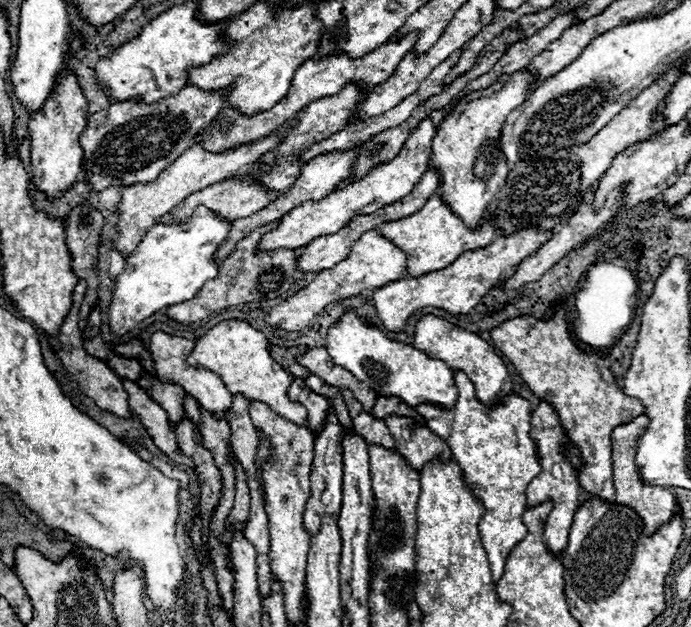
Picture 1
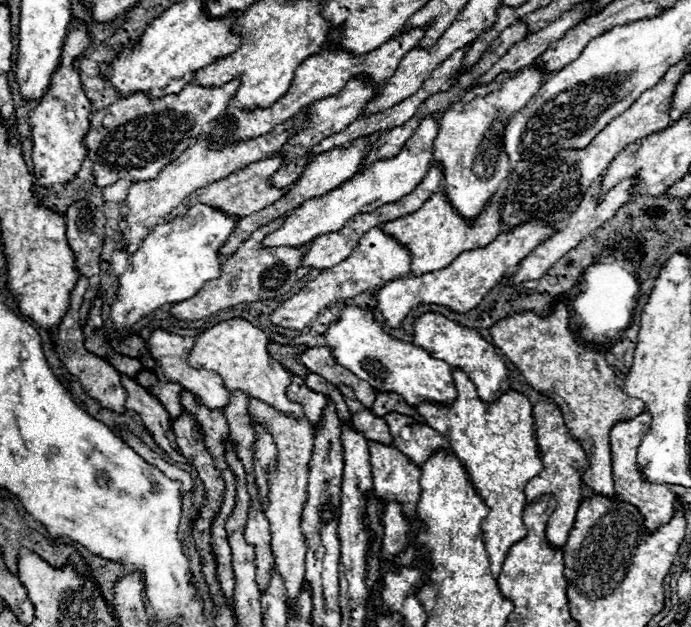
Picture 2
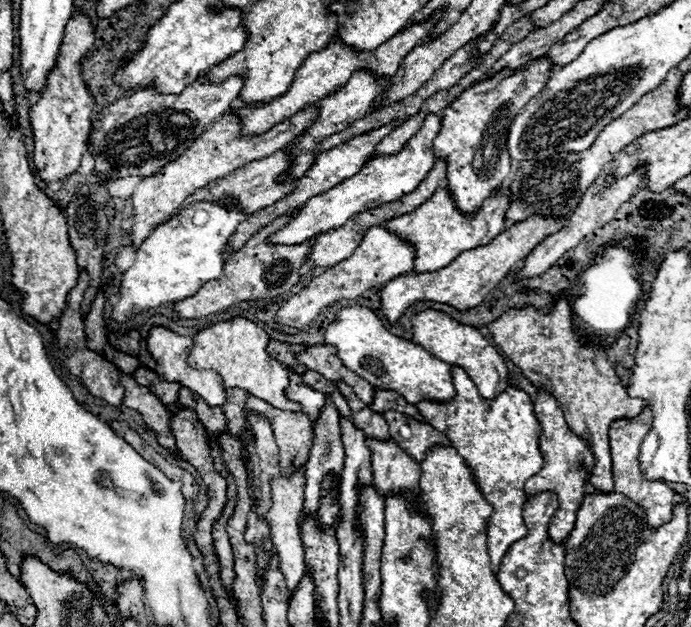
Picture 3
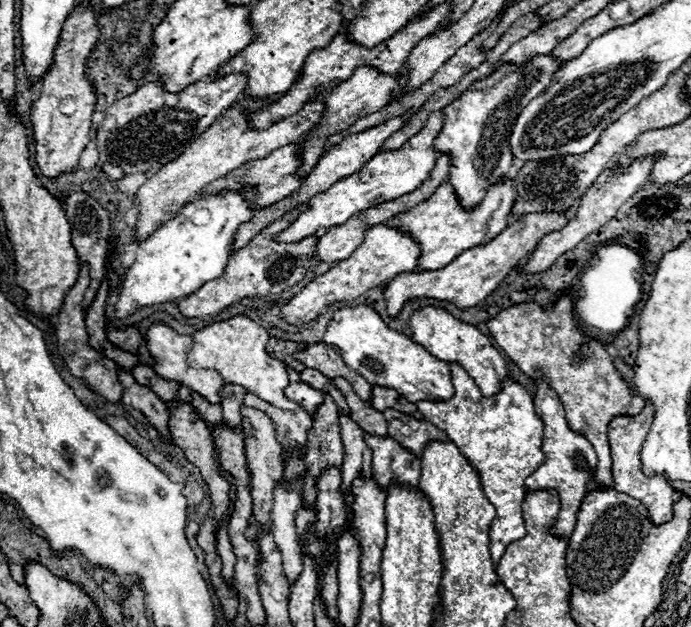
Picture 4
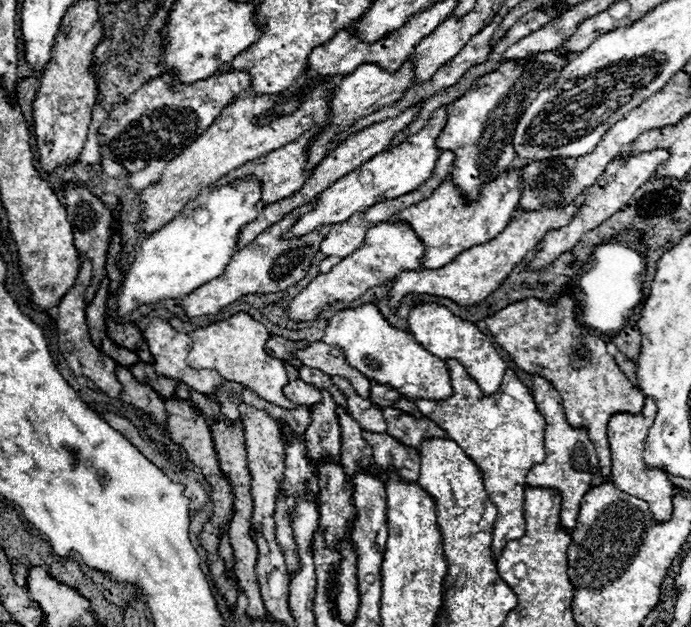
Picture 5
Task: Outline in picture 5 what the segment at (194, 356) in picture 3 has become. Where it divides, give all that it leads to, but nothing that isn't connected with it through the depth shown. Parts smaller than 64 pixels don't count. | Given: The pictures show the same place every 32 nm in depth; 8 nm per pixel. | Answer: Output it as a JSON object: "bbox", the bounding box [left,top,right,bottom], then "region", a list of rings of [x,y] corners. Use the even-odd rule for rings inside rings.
{"bbox":[188,312,296,408],"region":[[[238,312],[236,316],[222,320],[222,322],[214,322],[210,326],[198,328],[194,332],[188,334],[192,338],[192,350],[188,354],[188,364],[196,370],[200,368],[212,368],[218,370],[220,376],[224,380],[234,380],[240,382],[242,386],[250,388],[252,392],[256,392],[260,398],[280,406],[280,408],[294,408],[296,404],[290,402],[284,394],[282,388],[288,382],[286,370],[282,360],[272,358],[266,350],[264,344],[270,336],[268,328],[260,322],[256,322],[250,314],[246,312]]]}

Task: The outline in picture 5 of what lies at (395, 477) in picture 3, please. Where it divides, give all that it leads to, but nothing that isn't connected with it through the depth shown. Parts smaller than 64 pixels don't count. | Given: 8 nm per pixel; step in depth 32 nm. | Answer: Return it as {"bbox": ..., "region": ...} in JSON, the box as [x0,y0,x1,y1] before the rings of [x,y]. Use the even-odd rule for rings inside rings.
{"bbox":[362,430,420,482],"region":[[[362,430],[362,438],[366,438],[374,450],[374,462],[378,466],[380,478],[386,482],[386,468],[388,464],[394,464],[394,468],[400,472],[406,480],[418,480],[420,476],[420,454],[402,442],[398,442],[390,434],[376,434]]]}

